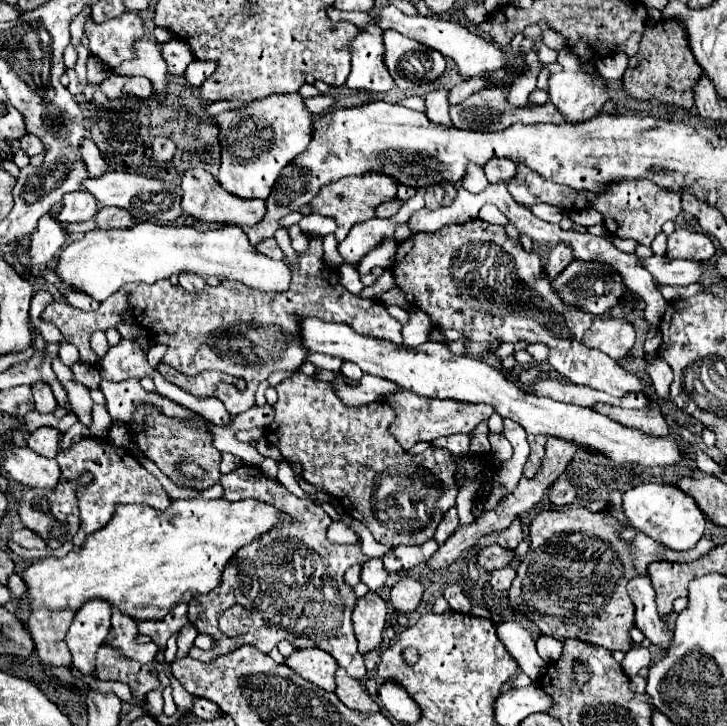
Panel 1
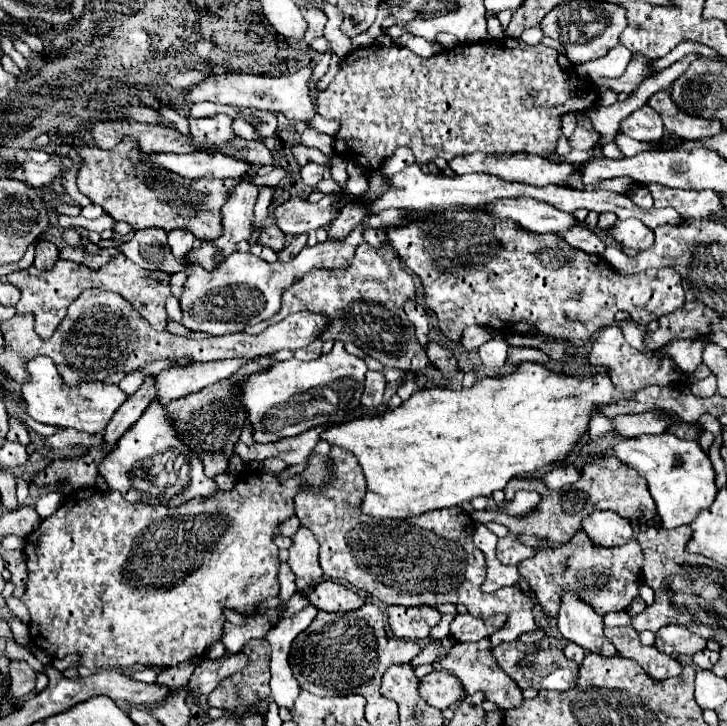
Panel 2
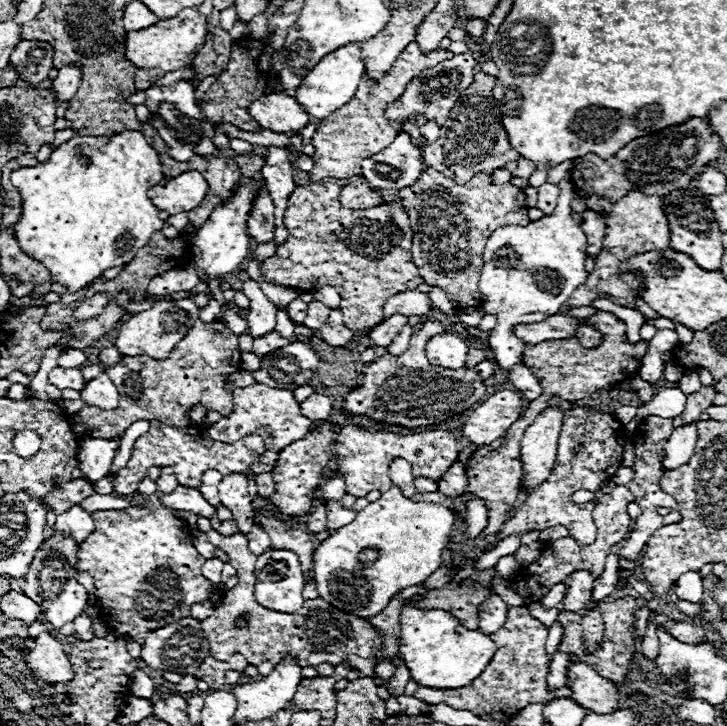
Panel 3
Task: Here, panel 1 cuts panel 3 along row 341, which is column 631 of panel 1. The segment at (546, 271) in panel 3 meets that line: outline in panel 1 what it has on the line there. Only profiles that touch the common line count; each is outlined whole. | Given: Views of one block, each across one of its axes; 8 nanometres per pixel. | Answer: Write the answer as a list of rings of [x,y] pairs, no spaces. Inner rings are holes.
[[[640,484],[624,492],[624,508],[626,516],[630,516],[632,524],[644,532],[648,538],[660,542],[670,550],[692,550],[706,530],[706,516],[698,508],[696,500],[686,492],[678,490],[670,484]]]

